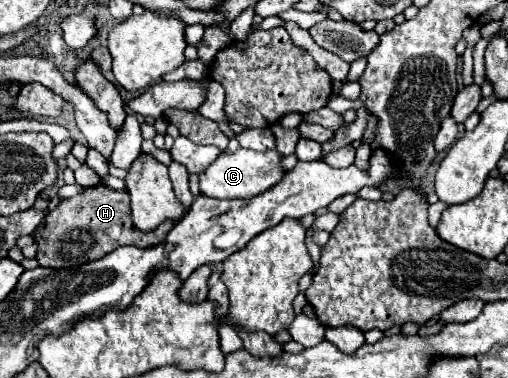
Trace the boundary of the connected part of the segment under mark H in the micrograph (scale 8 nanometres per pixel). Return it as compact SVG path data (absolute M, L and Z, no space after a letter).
M102 184L84 188L80 194L62 200L52 212L46 214L46 224L42 230L36 230L34 242L38 244L36 260L44 268L70 268L70 266L82 266L86 262L98 260L106 256L108 252L120 248L120 246L138 246L148 248L164 242L164 236L170 232L170 228L176 224L176 220L164 220L156 230L152 232L140 232L130 216L130 196L128 192L116 192Z

